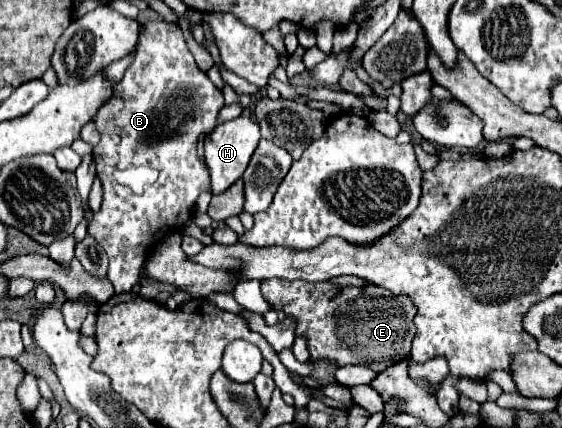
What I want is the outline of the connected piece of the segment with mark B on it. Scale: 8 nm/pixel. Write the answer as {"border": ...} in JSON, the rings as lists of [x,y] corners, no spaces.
{"border":[[[147,20],[141,24],[141,32],[139,32],[139,42],[137,42],[137,48],[135,48],[135,58],[133,62],[127,66],[125,70],[125,76],[121,82],[115,84],[115,90],[113,90],[113,98],[99,110],[99,114],[95,116],[95,126],[99,130],[99,144],[95,146],[93,150],[93,160],[97,164],[97,178],[101,180],[103,184],[103,204],[101,204],[101,210],[93,216],[93,222],[89,226],[89,234],[105,248],[107,256],[109,256],[109,280],[115,288],[115,294],[123,294],[123,292],[131,292],[131,288],[139,282],[139,270],[141,270],[141,264],[147,260],[147,256],[151,254],[151,250],[161,242],[161,238],[165,234],[171,234],[171,232],[179,232],[183,228],[183,224],[191,218],[193,214],[193,206],[199,198],[199,194],[203,190],[209,190],[209,170],[207,166],[197,158],[197,140],[201,134],[209,134],[215,124],[217,124],[217,114],[219,110],[223,108],[223,94],[215,88],[215,84],[209,80],[209,76],[205,72],[199,70],[199,66],[195,64],[195,58],[193,54],[189,52],[187,44],[185,44],[185,38],[183,38],[183,30],[177,26],[177,24],[169,24],[169,22],[163,22],[163,20]]]}

